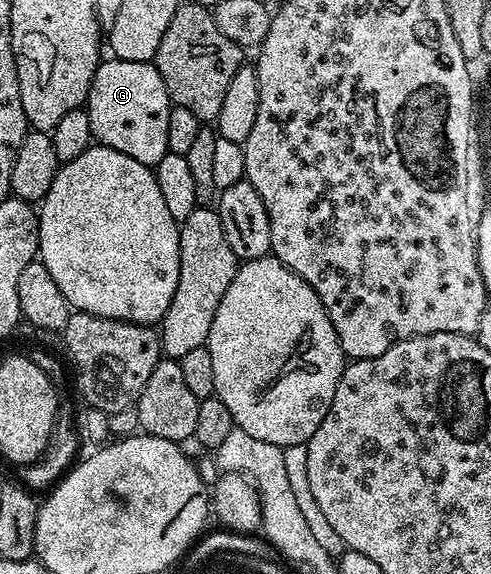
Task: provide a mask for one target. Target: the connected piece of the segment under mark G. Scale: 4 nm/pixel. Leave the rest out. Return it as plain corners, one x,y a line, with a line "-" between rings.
106,59
99,63
84,105
92,122
94,140
103,148
120,150
120,154
128,154
128,158
136,158
136,162
141,164
151,166
158,164
160,158
164,158
168,151
168,114
172,107
170,95
164,86
164,78
160,78
158,67
153,62

